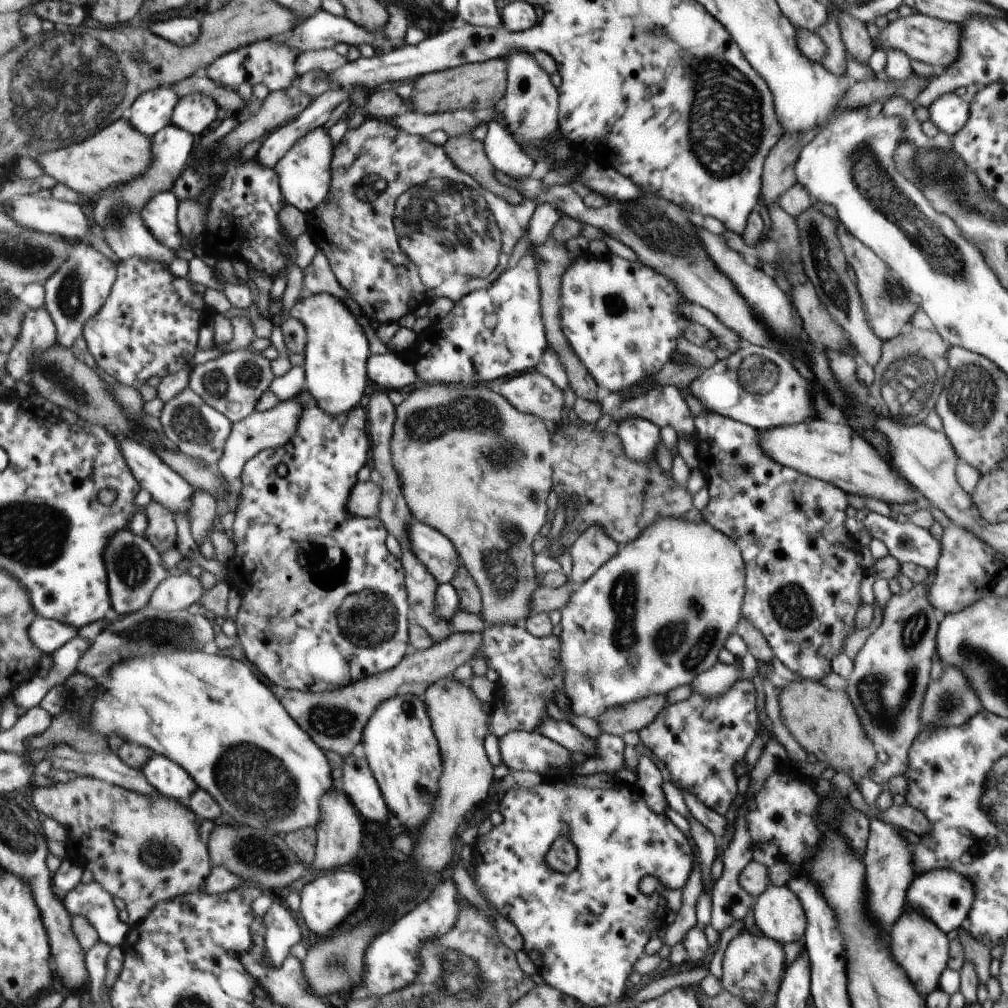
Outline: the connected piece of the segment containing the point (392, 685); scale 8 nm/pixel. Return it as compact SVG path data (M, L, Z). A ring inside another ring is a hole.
M456 632L450 634L446 640L434 643L427 649L409 649L405 658L390 672L374 674L364 680L352 682L346 688L338 688L330 692L302 692L301 690L289 690L286 698L281 699L294 720L298 720L306 732L310 732L314 740L326 751L337 752L348 758L356 744L362 740L362 733L370 717L377 711L381 702L386 702L395 696L424 696L424 693L432 684L453 676L461 664L469 663L470 659L481 649L481 632Z

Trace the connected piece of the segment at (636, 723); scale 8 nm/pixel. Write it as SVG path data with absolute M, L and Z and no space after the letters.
M654 694L628 702L616 708L608 708L598 718L602 733L622 736L626 732L636 732L648 726L655 716L668 704L667 694Z

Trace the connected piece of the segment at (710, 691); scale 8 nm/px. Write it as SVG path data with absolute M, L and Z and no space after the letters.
M736 660L732 664L718 662L710 670L702 672L690 684L692 693L704 698L716 698L726 694L738 680L742 679L742 664Z

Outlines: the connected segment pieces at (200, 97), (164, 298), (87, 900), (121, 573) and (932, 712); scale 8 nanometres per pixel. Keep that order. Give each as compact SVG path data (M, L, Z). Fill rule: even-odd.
M202 93L185 96L174 112L173 124L201 138L220 123L218 112L222 108L214 96Z
M130 258L119 264L119 277L106 306L86 324L84 338L97 367L106 371L119 383L140 389L152 376L163 378L180 370L192 370L198 354L200 329L211 310L204 294L194 291L194 282L188 277L177 277L170 272L170 264L162 264L150 258Z
M100 882L82 883L63 899L74 917L86 916L96 925L104 942L113 947L125 944L132 926L122 922L116 898Z
M120 530L116 536L110 537L110 544L106 548L106 566L109 568L115 614L129 615L149 606L158 586L170 578L169 569L160 554L158 548L144 534L137 535L130 530Z
M948 668L939 679L930 682L924 694L920 722L923 726L962 726L982 712L978 694L956 668Z

